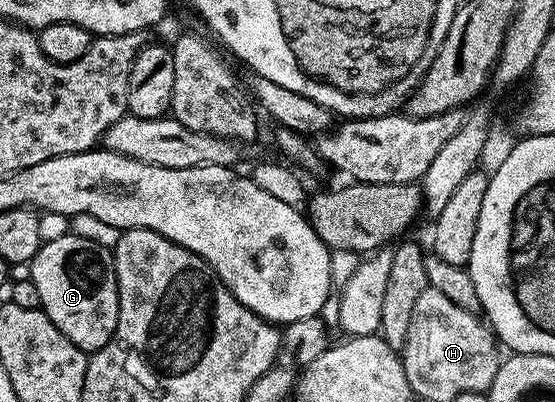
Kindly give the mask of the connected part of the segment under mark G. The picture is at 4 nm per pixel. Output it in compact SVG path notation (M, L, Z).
M65 232L65 237L45 240L30 262L30 279L40 295L40 308L85 353L97 353L106 347L118 327L120 296L116 282L116 262L109 246L82 239L77 233Z

